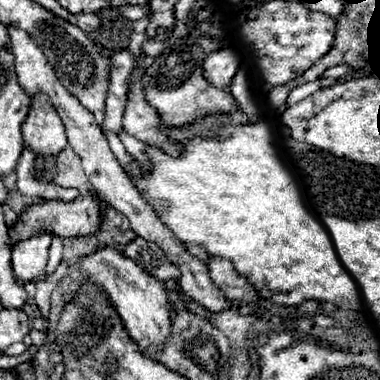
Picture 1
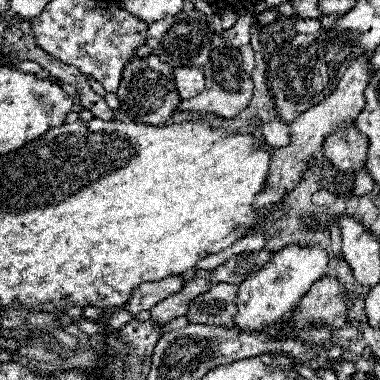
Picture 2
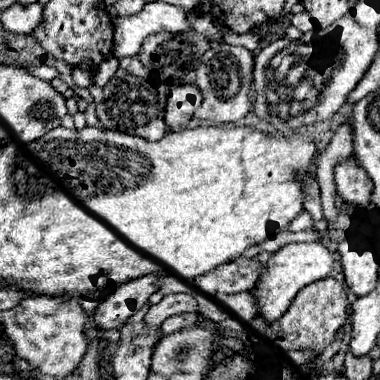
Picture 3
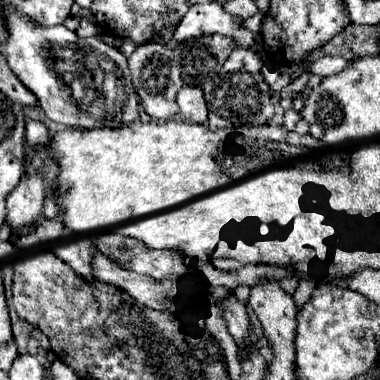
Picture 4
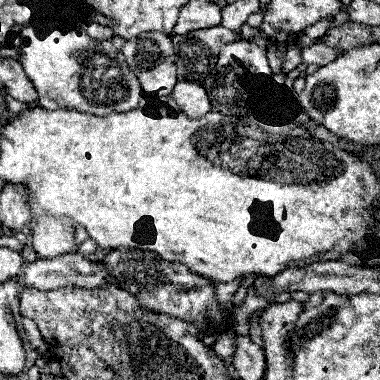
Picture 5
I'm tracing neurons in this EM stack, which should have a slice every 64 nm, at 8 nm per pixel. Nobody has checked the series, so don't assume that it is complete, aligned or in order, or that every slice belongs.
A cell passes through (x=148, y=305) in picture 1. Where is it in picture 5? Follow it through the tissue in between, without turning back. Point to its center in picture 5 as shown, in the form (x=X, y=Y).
(x=230, y=197)

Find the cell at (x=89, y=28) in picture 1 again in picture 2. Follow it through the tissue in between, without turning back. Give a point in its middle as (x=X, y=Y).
(x=307, y=26)

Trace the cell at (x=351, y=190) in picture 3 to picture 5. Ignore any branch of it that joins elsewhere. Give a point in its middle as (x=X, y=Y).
(x=12, y=211)

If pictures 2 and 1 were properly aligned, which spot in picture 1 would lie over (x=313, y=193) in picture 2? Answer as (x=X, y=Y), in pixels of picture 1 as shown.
(x=75, y=188)

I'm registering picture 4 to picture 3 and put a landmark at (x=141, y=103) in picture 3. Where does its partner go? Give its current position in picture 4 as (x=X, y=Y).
(x=224, y=98)

